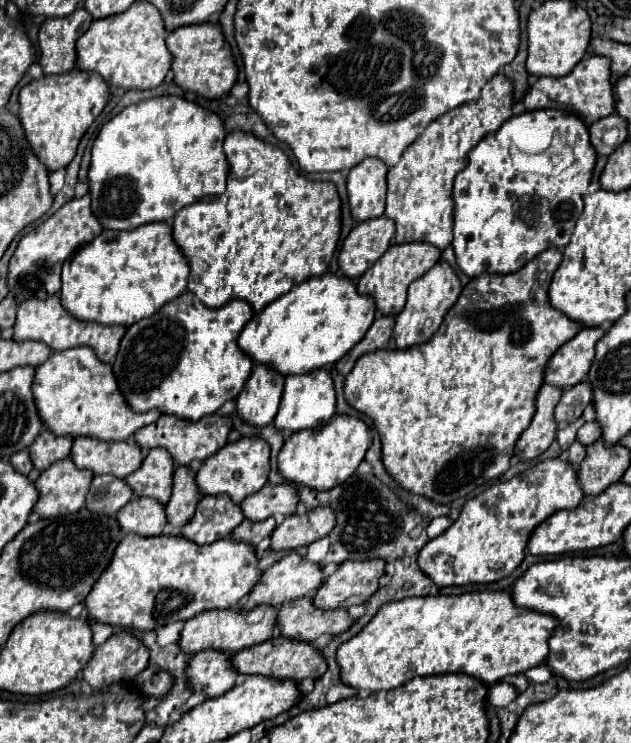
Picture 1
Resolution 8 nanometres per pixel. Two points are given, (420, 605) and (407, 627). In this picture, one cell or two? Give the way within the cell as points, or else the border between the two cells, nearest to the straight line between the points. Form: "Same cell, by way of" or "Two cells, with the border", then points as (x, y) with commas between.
Same cell, by way of (410, 613)

